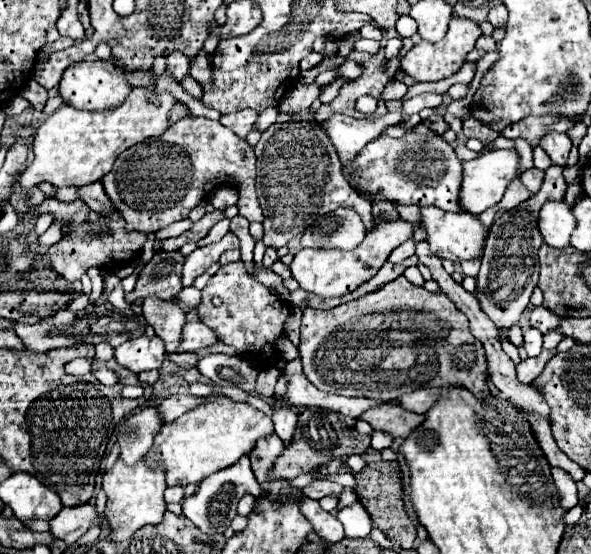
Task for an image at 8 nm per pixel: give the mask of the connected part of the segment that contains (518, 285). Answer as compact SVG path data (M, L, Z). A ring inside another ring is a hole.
M547 168L545 180L541 190L529 198L527 202L519 204L515 210L503 212L495 218L489 228L489 238L485 244L485 254L481 260L481 270L477 276L477 294L481 310L493 320L499 330L499 340L503 350L517 362L517 348L507 340L507 330L519 322L523 310L529 304L531 292L537 286L539 278L539 264L537 264L537 250L543 244L543 238L537 228L537 212L549 200L563 200L567 192L567 184L563 180L563 168Z

